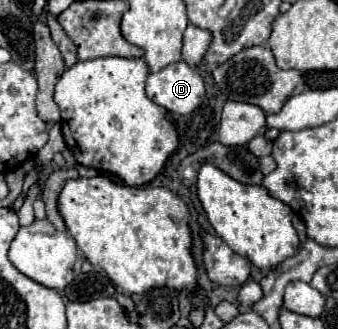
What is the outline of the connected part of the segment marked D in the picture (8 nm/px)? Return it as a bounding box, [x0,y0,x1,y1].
[147,62,205,114]

